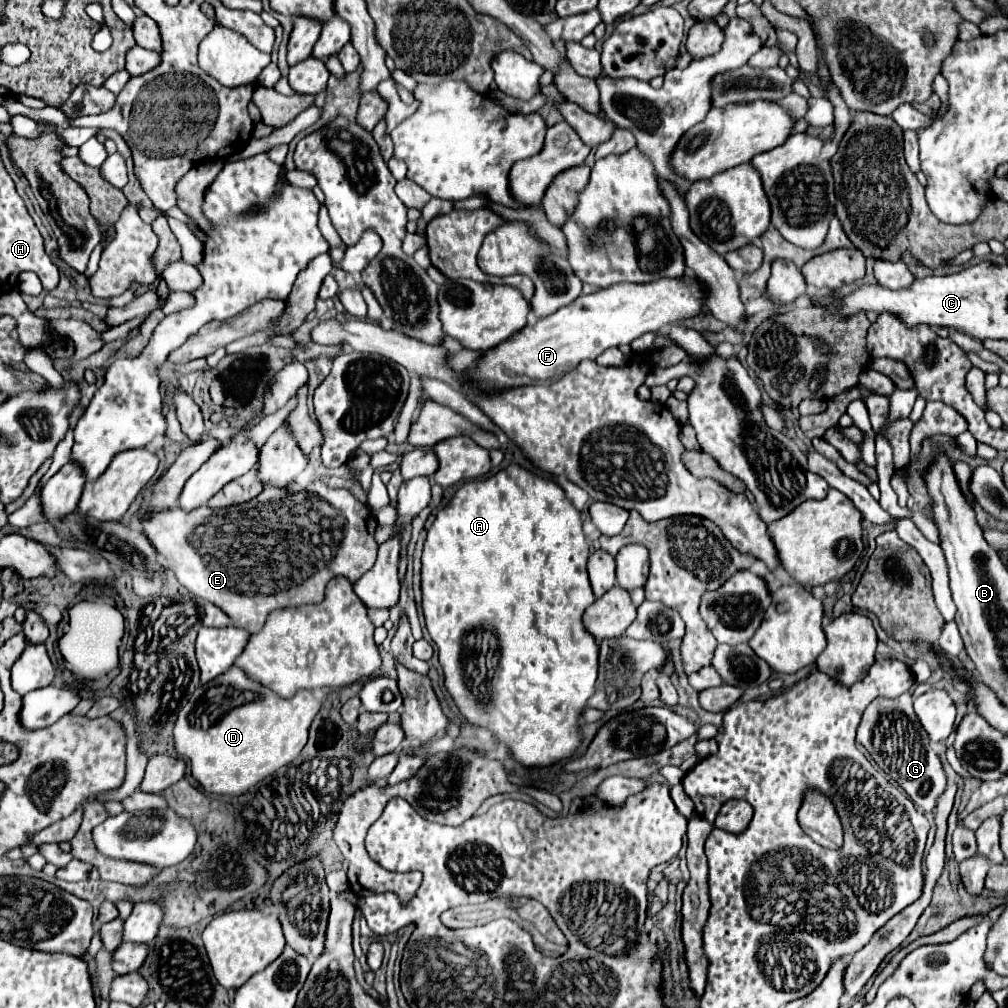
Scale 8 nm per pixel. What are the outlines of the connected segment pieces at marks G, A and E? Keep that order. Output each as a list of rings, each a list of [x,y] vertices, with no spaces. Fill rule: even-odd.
[[[902,693],[894,699],[874,699],[862,715],[856,741],[862,743],[872,759],[878,763],[878,767],[908,793],[916,807],[924,811],[934,809],[938,795],[942,795],[946,787],[946,773],[942,769],[940,757],[930,747],[928,733],[922,729],[912,709],[912,693]]]
[[[510,465],[504,471],[498,471],[496,475],[492,475],[490,479],[476,479],[476,481],[464,483],[456,491],[454,499],[444,509],[438,511],[436,521],[428,529],[428,537],[426,537],[424,551],[422,551],[422,613],[424,613],[426,629],[428,629],[434,645],[438,647],[438,659],[444,669],[444,687],[452,695],[460,715],[474,727],[486,727],[496,737],[498,743],[504,743],[508,747],[512,759],[524,767],[550,767],[556,761],[570,759],[582,743],[578,719],[580,719],[580,713],[586,707],[588,699],[594,695],[594,683],[598,677],[598,645],[600,645],[588,631],[584,631],[584,625],[582,625],[582,613],[594,601],[594,593],[592,593],[592,587],[588,581],[588,573],[586,573],[588,555],[590,555],[590,551],[588,551],[588,543],[586,543],[586,537],[582,531],[582,515],[572,505],[572,501],[566,497],[564,489],[558,487],[552,479],[536,477],[534,473],[522,469],[520,465]],[[480,627],[482,629],[490,627],[498,639],[498,645],[500,645],[500,665],[492,679],[490,703],[478,701],[464,683],[462,639],[466,637],[466,633],[476,631]]]
[[[312,481],[306,487],[298,483],[286,487],[270,485],[248,503],[216,511],[206,505],[194,511],[184,511],[180,507],[162,509],[146,513],[140,517],[140,523],[144,535],[168,563],[176,579],[192,595],[224,609],[232,625],[248,629],[250,633],[258,633],[268,613],[274,609],[320,603],[324,599],[324,587],[332,577],[344,575],[350,583],[356,583],[374,565],[378,551],[374,541],[376,521],[370,507],[358,501],[348,489],[332,489],[322,481]]]

